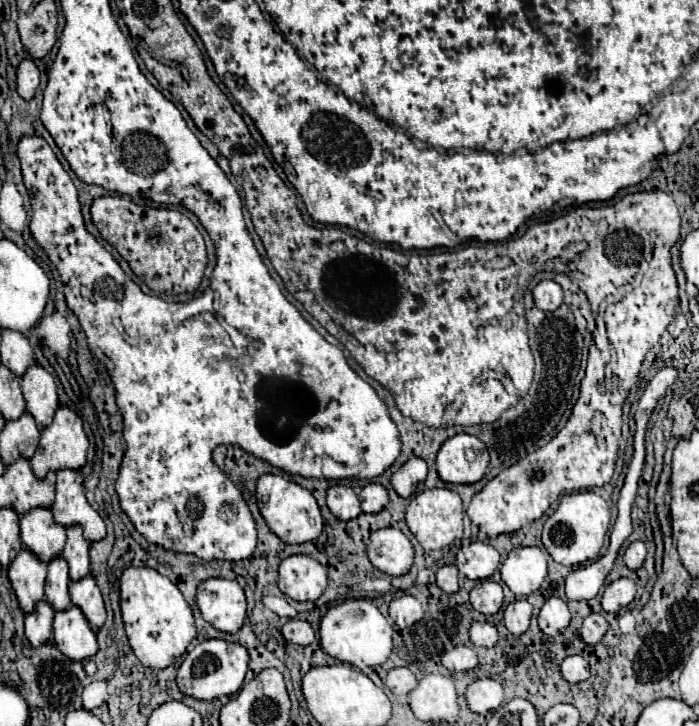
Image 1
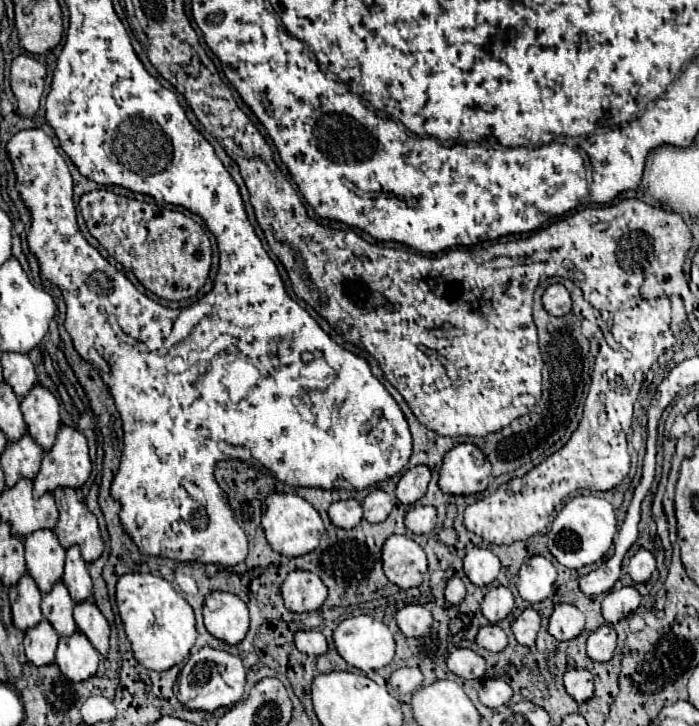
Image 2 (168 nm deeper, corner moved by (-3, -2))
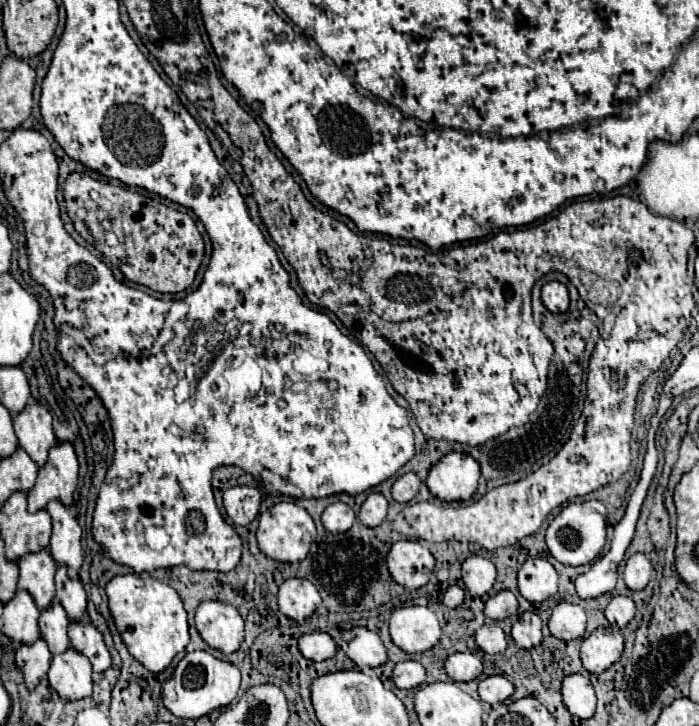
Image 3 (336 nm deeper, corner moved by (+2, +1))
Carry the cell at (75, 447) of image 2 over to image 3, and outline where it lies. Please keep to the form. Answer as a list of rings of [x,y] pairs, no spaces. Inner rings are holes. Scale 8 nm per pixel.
[[[58,441],[44,467],[38,469],[34,487],[28,491],[28,511],[36,513],[52,499],[60,499],[64,505],[70,505],[78,483],[78,467],[74,445],[70,441]]]

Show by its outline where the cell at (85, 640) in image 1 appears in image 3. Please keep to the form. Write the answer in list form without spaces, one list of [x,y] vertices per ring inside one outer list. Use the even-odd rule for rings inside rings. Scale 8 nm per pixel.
[[[76,649],[52,655],[48,683],[66,701],[82,699],[92,693],[92,663]]]

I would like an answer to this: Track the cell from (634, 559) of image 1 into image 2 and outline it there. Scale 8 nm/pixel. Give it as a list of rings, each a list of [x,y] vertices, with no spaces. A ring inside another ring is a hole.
[[[639,550],[627,568],[629,576],[633,578],[633,582],[647,582],[651,578],[651,574],[655,572],[655,558],[649,550]]]

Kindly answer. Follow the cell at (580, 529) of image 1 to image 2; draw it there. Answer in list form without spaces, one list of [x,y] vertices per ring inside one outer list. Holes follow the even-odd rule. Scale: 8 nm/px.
[[[595,494],[577,496],[569,500],[553,520],[549,532],[549,552],[557,558],[559,564],[567,568],[583,568],[587,564],[601,560],[609,552],[615,532],[617,532],[617,520],[613,506],[607,500]]]

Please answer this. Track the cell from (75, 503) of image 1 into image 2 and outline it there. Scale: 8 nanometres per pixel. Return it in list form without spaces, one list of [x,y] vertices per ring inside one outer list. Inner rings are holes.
[[[57,488],[53,496],[59,510],[59,522],[53,532],[57,534],[59,544],[63,548],[79,546],[85,562],[97,560],[103,552],[97,518],[83,502],[77,500],[77,492],[73,488]]]

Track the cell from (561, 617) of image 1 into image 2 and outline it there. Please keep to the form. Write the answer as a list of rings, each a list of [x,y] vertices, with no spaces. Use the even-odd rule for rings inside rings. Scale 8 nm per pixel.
[[[559,604],[555,606],[549,618],[549,634],[557,640],[571,640],[577,638],[585,628],[585,616],[573,604]]]

